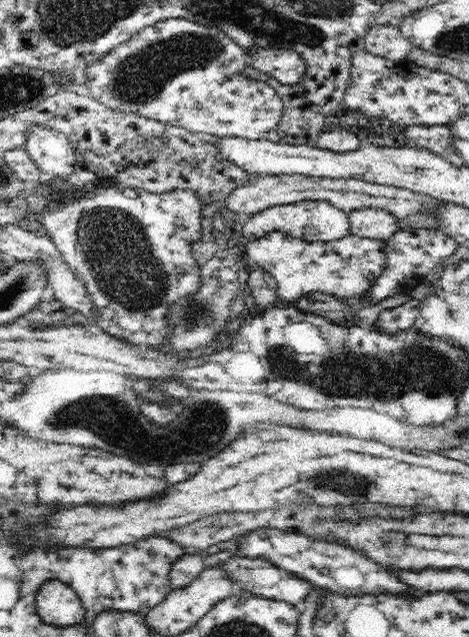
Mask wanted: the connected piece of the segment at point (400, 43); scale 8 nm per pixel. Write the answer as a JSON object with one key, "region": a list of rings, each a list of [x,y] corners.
{"region":[[[380,23],[369,25],[363,35],[364,51],[390,58],[394,62],[406,61],[411,42],[403,37],[398,26]]]}

